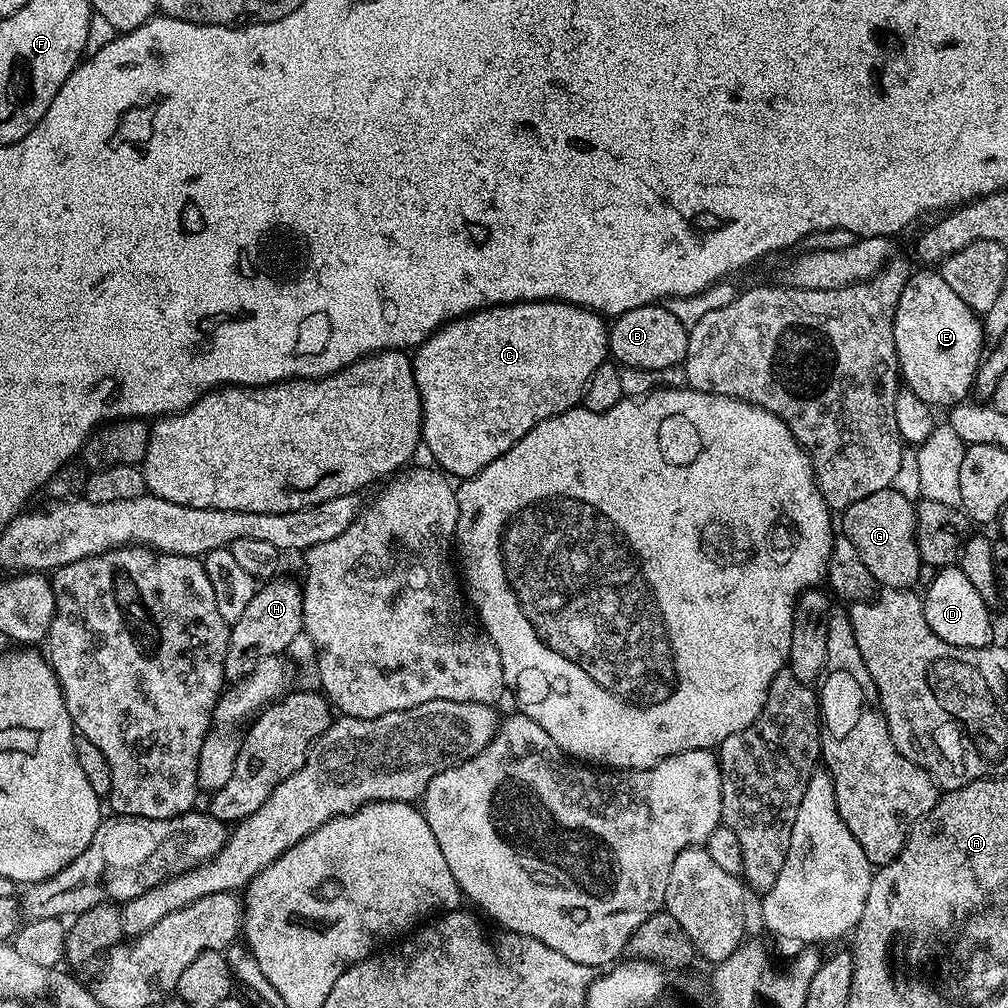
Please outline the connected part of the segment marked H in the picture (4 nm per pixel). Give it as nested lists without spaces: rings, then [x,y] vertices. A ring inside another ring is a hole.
[[[273,578],[257,587],[254,598],[250,598],[246,610],[237,620],[231,621],[228,633],[228,649],[224,659],[224,679],[235,682],[250,674],[262,658],[283,656],[287,653],[290,642],[297,637],[304,627],[302,614],[301,585],[292,580]]]

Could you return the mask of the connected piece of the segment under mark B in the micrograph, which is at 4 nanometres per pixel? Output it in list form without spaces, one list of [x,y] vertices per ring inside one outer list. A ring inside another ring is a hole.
[[[657,302],[638,306],[638,310],[626,310],[626,314],[615,317],[608,330],[608,350],[611,359],[625,368],[642,370],[672,370],[683,365],[688,349],[689,329],[671,312]]]

